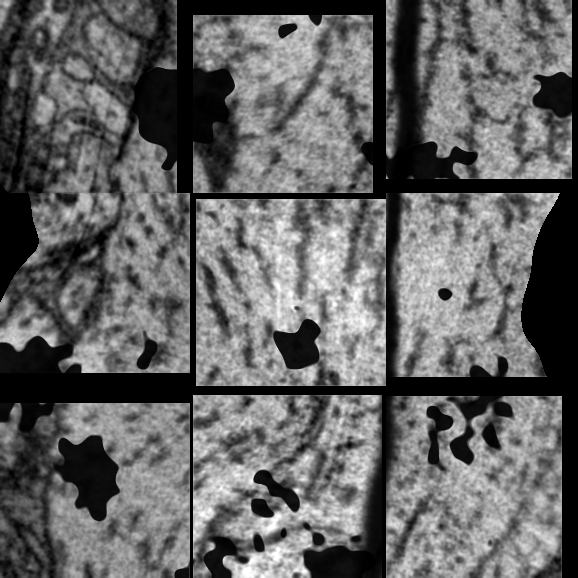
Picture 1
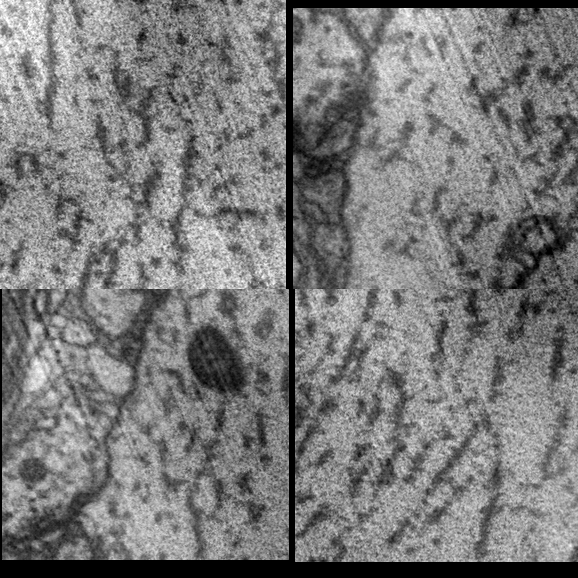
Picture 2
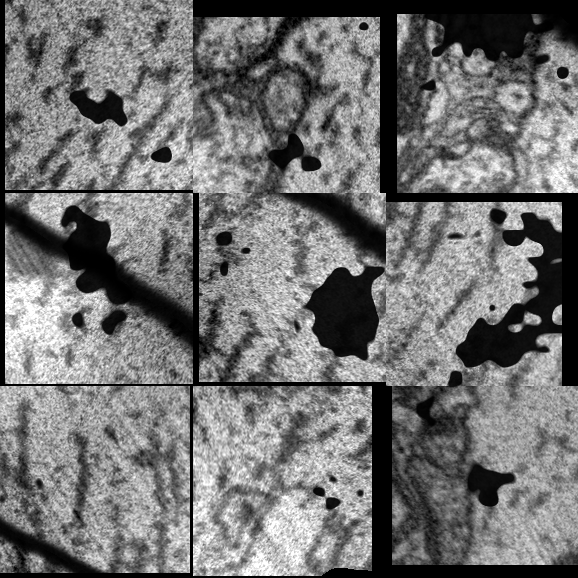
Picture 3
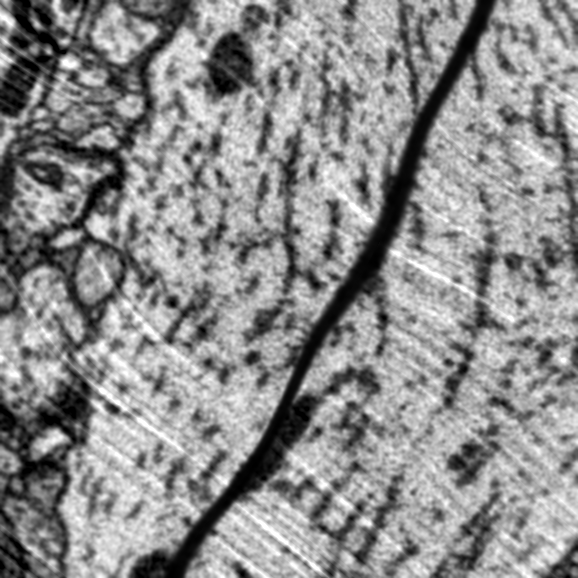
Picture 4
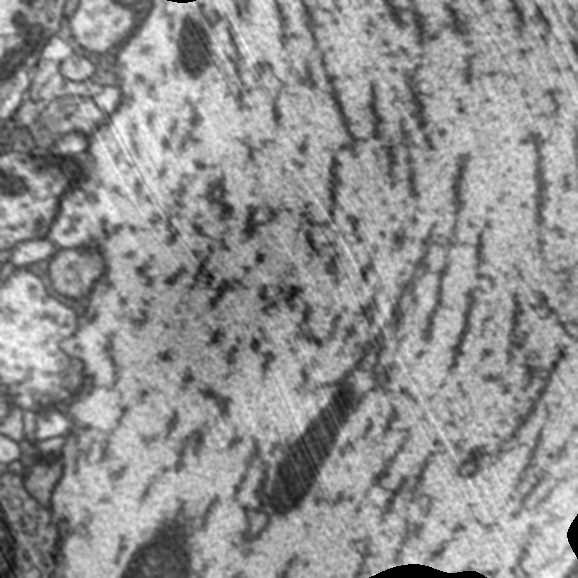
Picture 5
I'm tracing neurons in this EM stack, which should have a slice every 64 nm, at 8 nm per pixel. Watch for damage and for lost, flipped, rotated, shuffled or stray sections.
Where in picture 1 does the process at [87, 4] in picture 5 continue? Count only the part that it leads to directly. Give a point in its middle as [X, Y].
[116, 54]

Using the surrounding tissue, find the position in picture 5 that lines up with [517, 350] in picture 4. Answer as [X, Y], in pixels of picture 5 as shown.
[511, 349]

